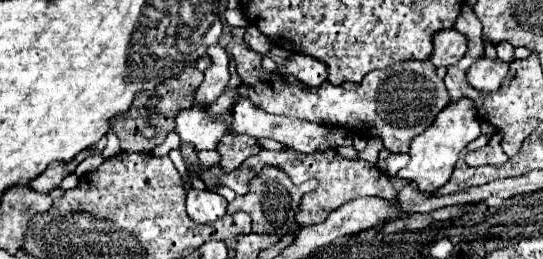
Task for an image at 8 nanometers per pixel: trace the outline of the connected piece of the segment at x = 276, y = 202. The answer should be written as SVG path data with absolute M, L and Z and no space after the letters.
M264 168L252 182L250 182L250 194L248 196L236 196L234 202L228 204L228 214L234 212L248 212L252 214L252 230L258 234L266 234L266 232L274 232L274 234L286 234L290 230L290 224L294 222L294 214L298 210L300 198L306 192L312 192L316 188L316 180L308 180L302 186L294 186L290 182L290 178L276 168Z

